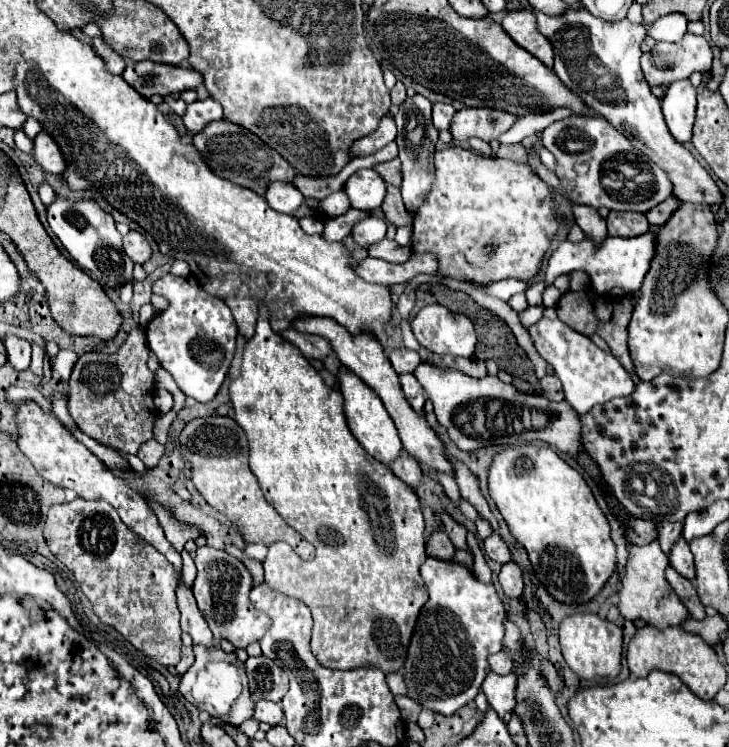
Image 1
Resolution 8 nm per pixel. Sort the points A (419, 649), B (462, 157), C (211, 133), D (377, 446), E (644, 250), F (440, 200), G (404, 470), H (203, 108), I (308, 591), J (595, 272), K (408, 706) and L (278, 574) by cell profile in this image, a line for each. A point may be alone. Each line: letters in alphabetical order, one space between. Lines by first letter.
A
B F
C
D
E J
G
H
I L
K

